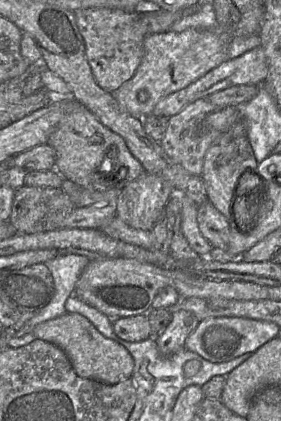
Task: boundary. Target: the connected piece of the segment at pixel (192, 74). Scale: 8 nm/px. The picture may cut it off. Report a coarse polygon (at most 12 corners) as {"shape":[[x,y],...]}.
{"shape":[[217,30],[147,35],[134,75],[112,93],[143,118],[228,59]]}

